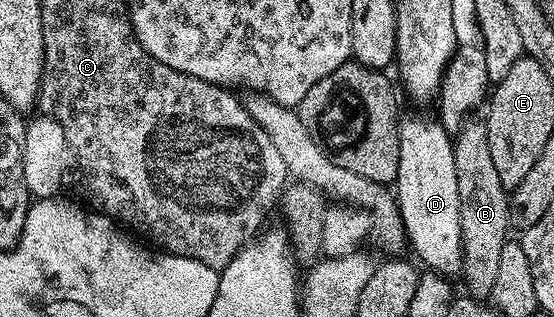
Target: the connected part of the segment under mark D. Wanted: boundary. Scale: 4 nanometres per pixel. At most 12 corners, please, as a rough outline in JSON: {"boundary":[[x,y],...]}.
{"boundary":[[399,124],[398,213],[427,270],[462,272],[454,143]]}

